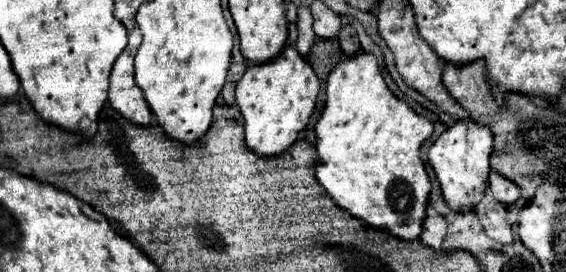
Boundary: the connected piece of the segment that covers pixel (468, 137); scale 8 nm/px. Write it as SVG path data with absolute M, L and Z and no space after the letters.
M470 121L454 123L430 147L428 161L436 171L436 177L442 187L442 195L446 199L446 205L452 211L472 211L476 207L476 203L482 201L484 191L488 187L492 151L494 151L494 145L492 145L490 129L470 123Z

